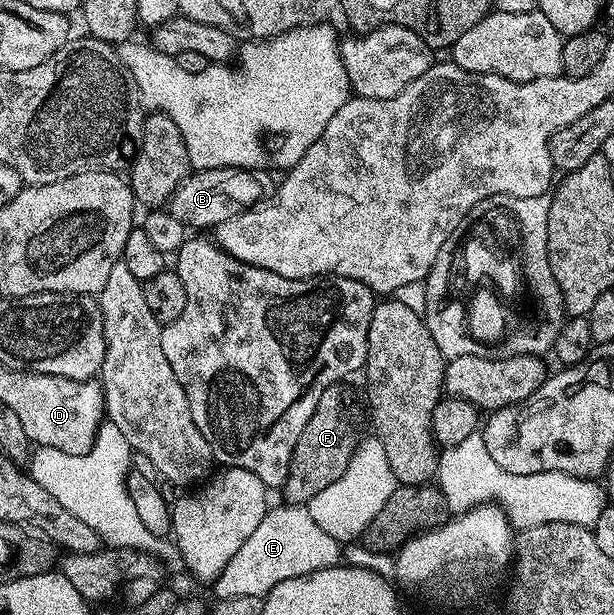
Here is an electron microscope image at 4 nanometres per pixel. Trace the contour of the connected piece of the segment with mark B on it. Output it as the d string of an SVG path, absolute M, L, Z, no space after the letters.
M220 167L206 171L193 171L178 185L169 199L167 209L171 214L183 221L186 229L193 227L209 227L216 229L223 221L239 217L252 207L273 198L275 179L265 169L247 167Z

